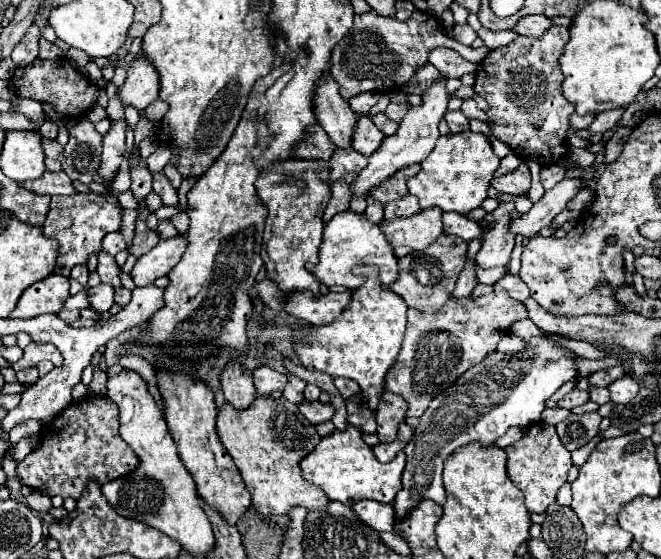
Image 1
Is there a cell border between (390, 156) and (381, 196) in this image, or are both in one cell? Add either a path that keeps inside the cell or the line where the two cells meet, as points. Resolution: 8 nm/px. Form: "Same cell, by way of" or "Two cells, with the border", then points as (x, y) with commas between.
Two cells, with the border (371, 195), (372, 189), (382, 185), (383, 182), (394, 177), (396, 173), (407, 169), (409, 166), (420, 164)

